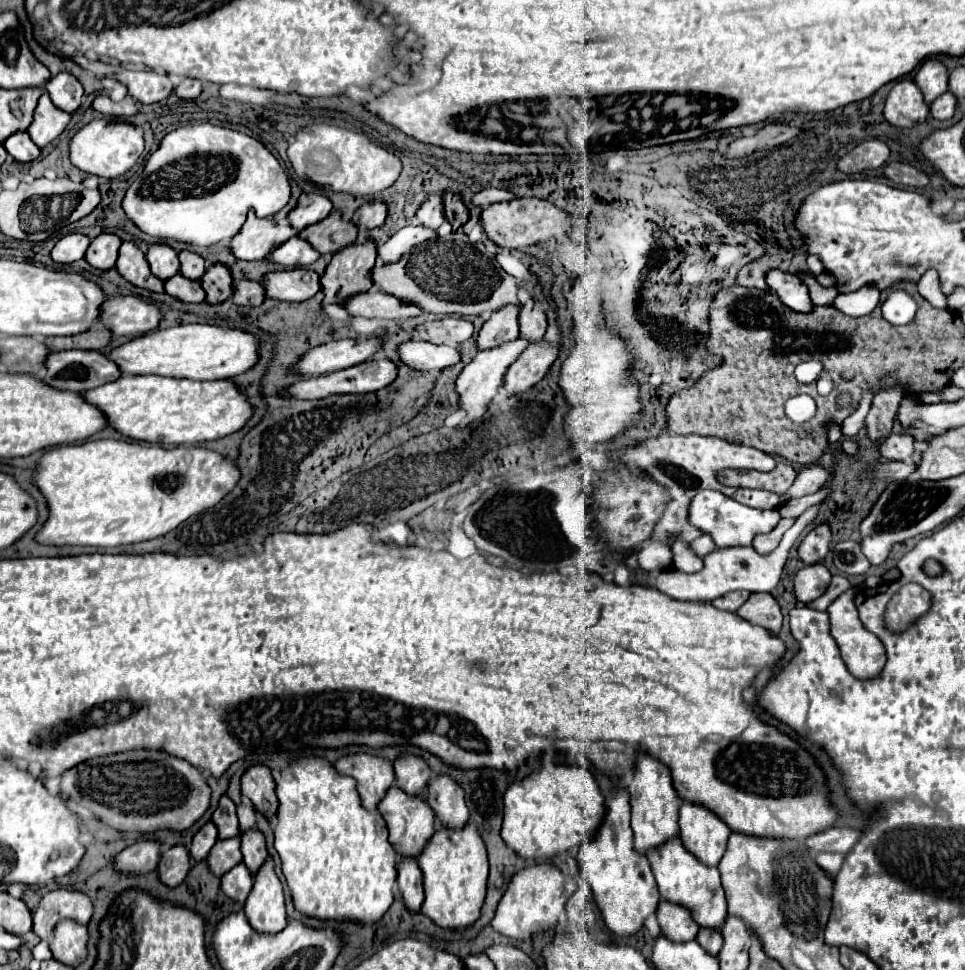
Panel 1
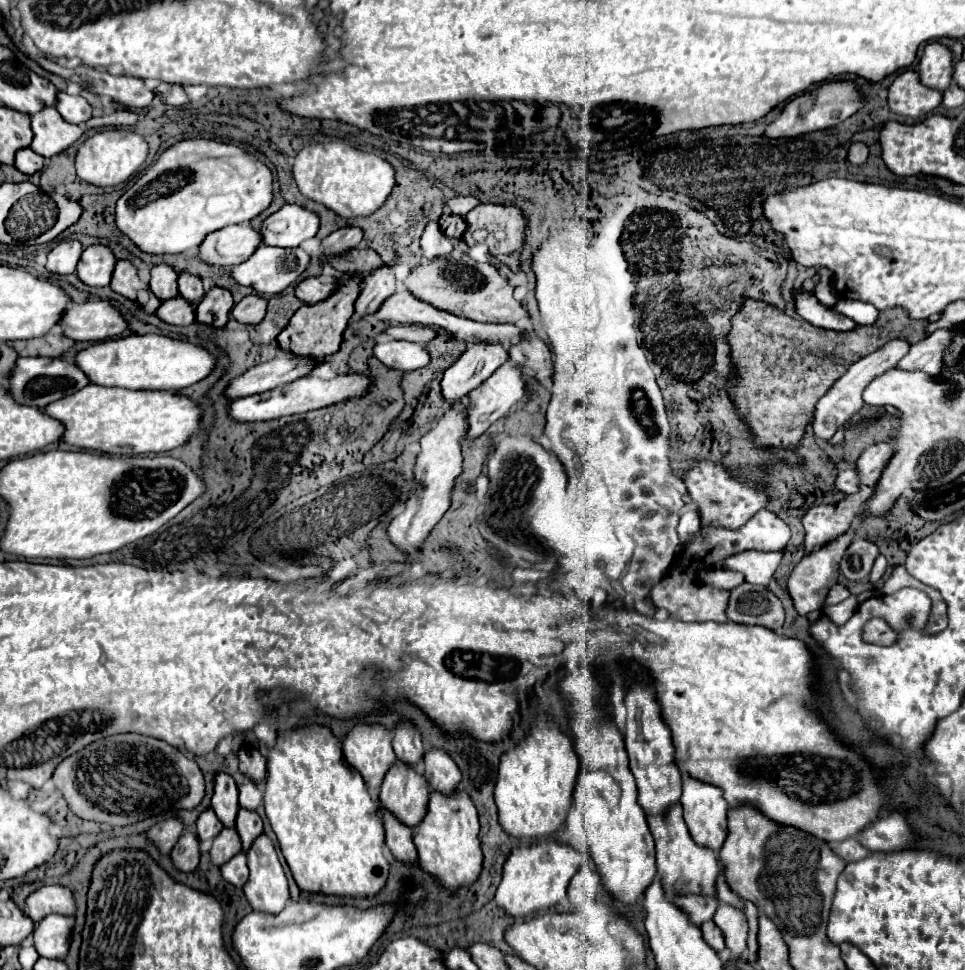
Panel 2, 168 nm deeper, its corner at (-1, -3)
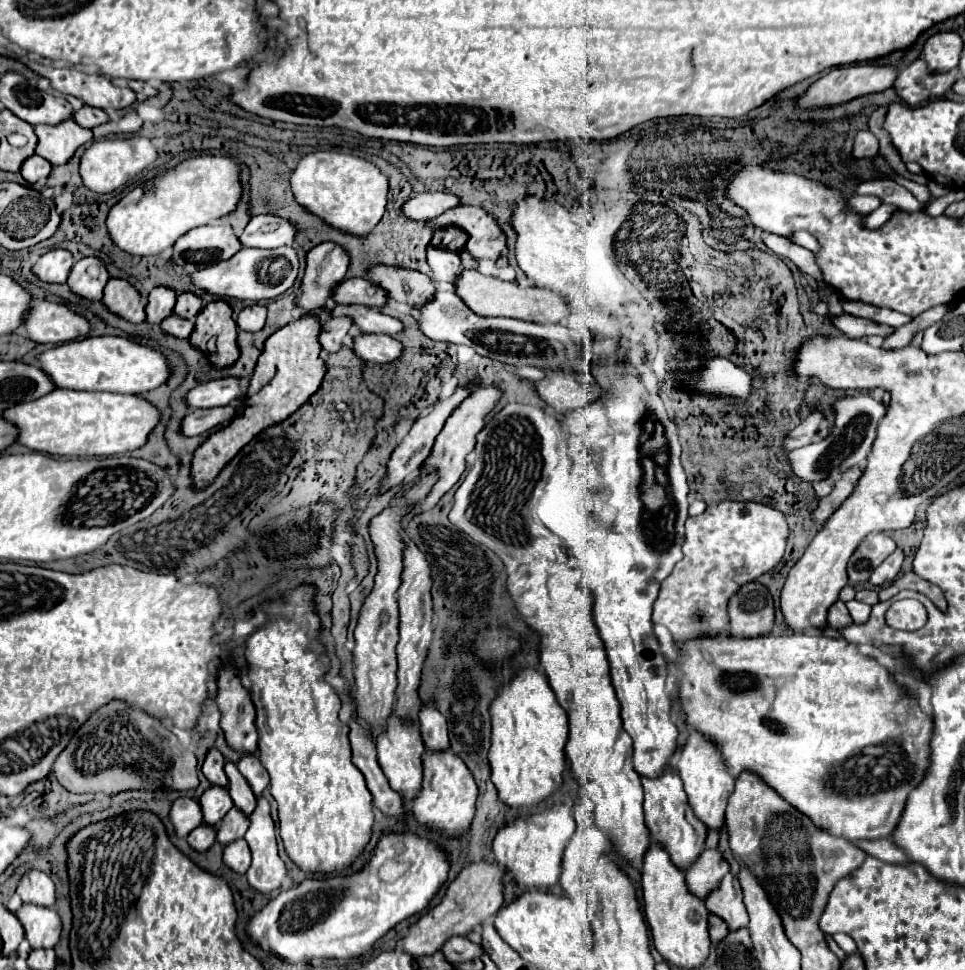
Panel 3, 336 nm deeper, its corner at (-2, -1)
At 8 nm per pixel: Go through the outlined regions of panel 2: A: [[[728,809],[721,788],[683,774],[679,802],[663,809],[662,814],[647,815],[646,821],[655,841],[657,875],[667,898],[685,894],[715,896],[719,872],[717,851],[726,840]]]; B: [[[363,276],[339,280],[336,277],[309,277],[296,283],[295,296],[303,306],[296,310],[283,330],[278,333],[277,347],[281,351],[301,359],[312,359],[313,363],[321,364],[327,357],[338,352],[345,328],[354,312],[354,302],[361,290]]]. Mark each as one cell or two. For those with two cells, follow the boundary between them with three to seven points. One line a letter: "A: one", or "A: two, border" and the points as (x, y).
A: two, border (679, 801), (682, 808), (682, 817), (691, 837), (698, 844), (716, 851)
B: two, border (342, 280), (337, 288), (325, 299), (313, 304), (303, 304)

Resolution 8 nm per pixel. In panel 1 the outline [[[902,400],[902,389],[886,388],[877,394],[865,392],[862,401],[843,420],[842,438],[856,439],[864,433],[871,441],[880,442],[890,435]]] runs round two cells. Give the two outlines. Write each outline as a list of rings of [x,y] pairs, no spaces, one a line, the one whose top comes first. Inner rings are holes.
[[[898,387],[886,388],[874,394],[863,430],[871,441],[880,442],[892,433],[901,400],[902,389]]]
[[[865,392],[862,401],[858,405],[855,405],[849,417],[843,420],[841,428],[843,439],[856,439],[863,433],[865,416],[867,416],[869,408],[871,408],[873,397],[874,394],[872,392]]]

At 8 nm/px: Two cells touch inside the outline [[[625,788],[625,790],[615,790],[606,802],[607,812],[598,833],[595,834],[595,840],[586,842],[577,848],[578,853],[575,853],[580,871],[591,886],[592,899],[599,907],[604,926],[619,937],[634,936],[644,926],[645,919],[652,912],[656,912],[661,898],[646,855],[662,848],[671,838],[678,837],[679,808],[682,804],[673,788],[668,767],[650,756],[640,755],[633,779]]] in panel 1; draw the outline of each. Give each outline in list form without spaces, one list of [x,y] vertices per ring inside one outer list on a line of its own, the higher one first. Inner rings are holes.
[[[640,755],[633,779],[625,788],[629,795],[630,826],[634,833],[633,850],[636,853],[646,856],[662,848],[671,838],[678,837],[679,808],[682,802],[673,788],[668,767],[653,757]]]
[[[615,790],[606,802],[607,812],[595,840],[577,848],[577,864],[591,886],[604,926],[619,937],[634,936],[660,903],[660,893],[647,856],[633,850],[634,833],[630,826],[628,791]]]

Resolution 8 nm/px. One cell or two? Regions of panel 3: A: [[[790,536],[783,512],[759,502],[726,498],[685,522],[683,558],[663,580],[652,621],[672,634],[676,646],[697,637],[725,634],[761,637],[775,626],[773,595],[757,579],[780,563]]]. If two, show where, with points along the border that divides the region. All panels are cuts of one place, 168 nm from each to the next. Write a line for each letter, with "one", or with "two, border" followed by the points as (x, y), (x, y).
A: two, border (756, 580), (747, 581), (728, 600), (726, 611), (729, 624), (726, 629), (727, 631)

